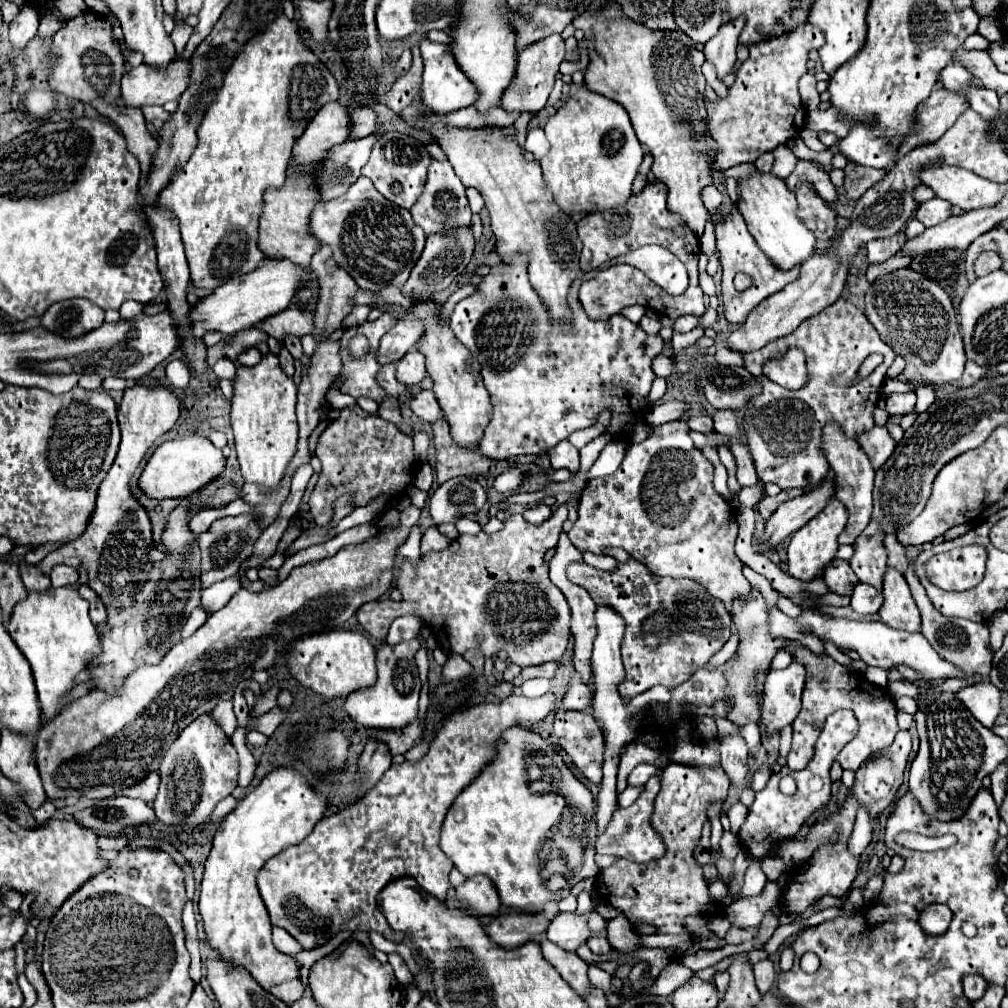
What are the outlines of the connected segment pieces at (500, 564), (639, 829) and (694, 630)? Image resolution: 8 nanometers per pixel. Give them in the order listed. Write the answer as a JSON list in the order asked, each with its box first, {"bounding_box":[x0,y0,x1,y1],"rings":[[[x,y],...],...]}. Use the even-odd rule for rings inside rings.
[{"bounding_box":[357,504,569,666],"rings":[[[561,504],[555,514],[543,524],[531,524],[521,514],[515,514],[505,522],[505,528],[495,534],[479,532],[477,536],[461,534],[457,540],[449,544],[449,548],[441,552],[431,552],[421,558],[417,566],[409,560],[401,564],[397,570],[397,588],[403,598],[399,602],[391,598],[381,598],[379,602],[369,602],[357,610],[357,622],[377,640],[385,640],[389,626],[395,618],[415,612],[421,620],[431,628],[433,636],[441,638],[441,646],[447,652],[463,654],[469,648],[479,648],[485,658],[493,658],[499,652],[505,652],[511,662],[519,666],[537,666],[545,662],[559,662],[569,644],[569,604],[565,604],[565,596],[553,588],[549,580],[549,566],[545,562],[545,552],[557,546],[559,534],[563,530],[563,522],[567,520],[567,506]],[[489,628],[489,636],[483,642],[477,636],[469,634],[485,634]]]},{"bounding_box":[597,776,665,862],"rings":[[[653,776],[653,780],[649,780],[649,784],[645,784],[645,792],[641,792],[641,796],[637,798],[637,802],[633,806],[619,808],[613,812],[611,822],[597,838],[597,854],[611,854],[611,856],[625,858],[631,862],[649,862],[649,860],[663,856],[665,846],[663,846],[659,834],[649,824],[657,792],[659,792],[659,778]]]},{"bounding_box":[567,558,731,700],"rings":[[[635,558],[619,562],[611,572],[597,570],[585,562],[573,562],[567,568],[567,576],[573,584],[585,588],[595,604],[615,610],[625,620],[625,636],[621,642],[625,678],[619,684],[619,694],[623,700],[631,700],[633,696],[643,694],[657,684],[669,688],[683,684],[695,670],[703,668],[731,636],[729,612],[721,600],[705,592],[699,582],[689,578],[659,578]],[[655,612],[667,612],[681,634],[677,634],[677,638],[669,638],[669,642],[661,642],[657,648],[651,648],[643,642],[641,626]]]}]

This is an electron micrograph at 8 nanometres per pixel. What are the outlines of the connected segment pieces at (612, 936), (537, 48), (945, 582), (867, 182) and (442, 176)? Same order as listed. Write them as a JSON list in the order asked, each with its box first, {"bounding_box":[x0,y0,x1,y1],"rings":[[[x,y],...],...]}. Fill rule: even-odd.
[{"bounding_box":[607,914,643,952],"rings":[[[623,914],[617,916],[615,920],[609,920],[607,930],[609,930],[609,944],[619,952],[631,952],[643,946],[637,934],[631,932],[631,923]]]},{"bounding_box":[501,36,565,116],"rings":[[[547,36],[545,40],[521,50],[517,54],[517,68],[515,68],[515,78],[511,84],[505,88],[501,96],[501,108],[507,112],[529,112],[533,116],[539,114],[539,110],[545,108],[547,98],[555,86],[555,76],[559,72],[559,64],[565,58],[565,42],[561,36]]]},{"bounding_box":[927,546,987,590],"rings":[[[963,546],[933,556],[927,564],[929,580],[943,590],[969,590],[981,582],[987,554],[979,546]]]},{"bounding_box":[845,162,885,198],"rings":[[[847,162],[845,166],[845,192],[849,198],[861,198],[871,186],[875,186],[885,176],[885,170],[877,170],[855,162]]]},{"bounding_box":[411,158,471,234],"rings":[[[431,158],[425,190],[419,196],[417,204],[413,204],[411,214],[413,214],[415,224],[419,224],[425,230],[425,234],[433,234],[439,230],[453,230],[453,228],[461,228],[461,226],[471,224],[471,208],[469,208],[469,202],[465,196],[465,186],[457,178],[449,160]]]}]

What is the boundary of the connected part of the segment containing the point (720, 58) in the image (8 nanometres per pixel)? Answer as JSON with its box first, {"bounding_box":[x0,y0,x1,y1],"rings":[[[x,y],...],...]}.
{"bounding_box":[705,18,745,76],"rings":[[[735,18],[735,20],[729,20],[729,22],[723,22],[719,32],[705,44],[705,56],[707,60],[711,60],[717,68],[717,76],[725,76],[731,72],[737,56],[735,56],[735,50],[737,50],[737,44],[739,44],[739,34],[743,30],[743,24],[745,24],[745,18]]]}

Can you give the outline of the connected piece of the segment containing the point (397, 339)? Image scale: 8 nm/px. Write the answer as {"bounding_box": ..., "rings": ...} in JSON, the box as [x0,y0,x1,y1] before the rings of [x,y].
{"bounding_box":[375,316,425,364],"rings":[[[403,316],[379,342],[375,360],[383,364],[391,364],[401,360],[407,352],[415,350],[417,340],[421,338],[421,332],[425,328],[419,320],[413,320],[413,316]]]}

